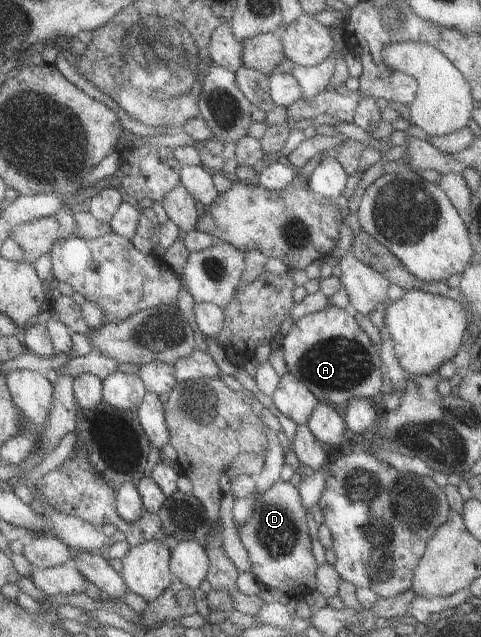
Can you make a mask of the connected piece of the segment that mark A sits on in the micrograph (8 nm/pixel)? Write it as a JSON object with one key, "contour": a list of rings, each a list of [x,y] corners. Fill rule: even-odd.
{"contour":[[[328,304],[324,310],[302,316],[284,336],[280,350],[288,373],[296,376],[317,400],[338,405],[354,396],[372,399],[381,392],[380,348],[368,338],[349,308]]]}

